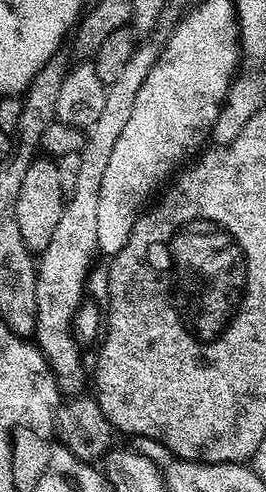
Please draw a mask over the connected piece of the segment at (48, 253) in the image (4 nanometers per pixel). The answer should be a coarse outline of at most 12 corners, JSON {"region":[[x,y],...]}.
{"region":[[138,45],[85,130],[76,187],[35,279],[34,335],[74,327],[98,251],[97,207],[110,153],[156,57]]}

